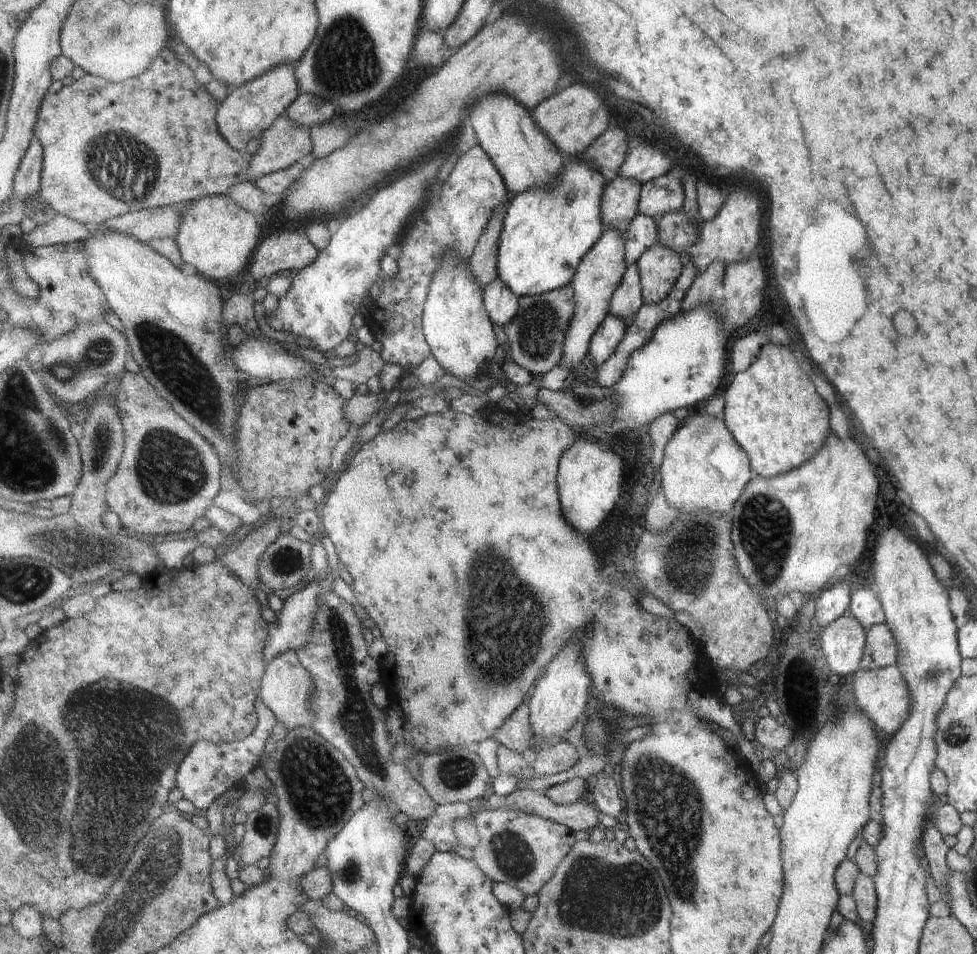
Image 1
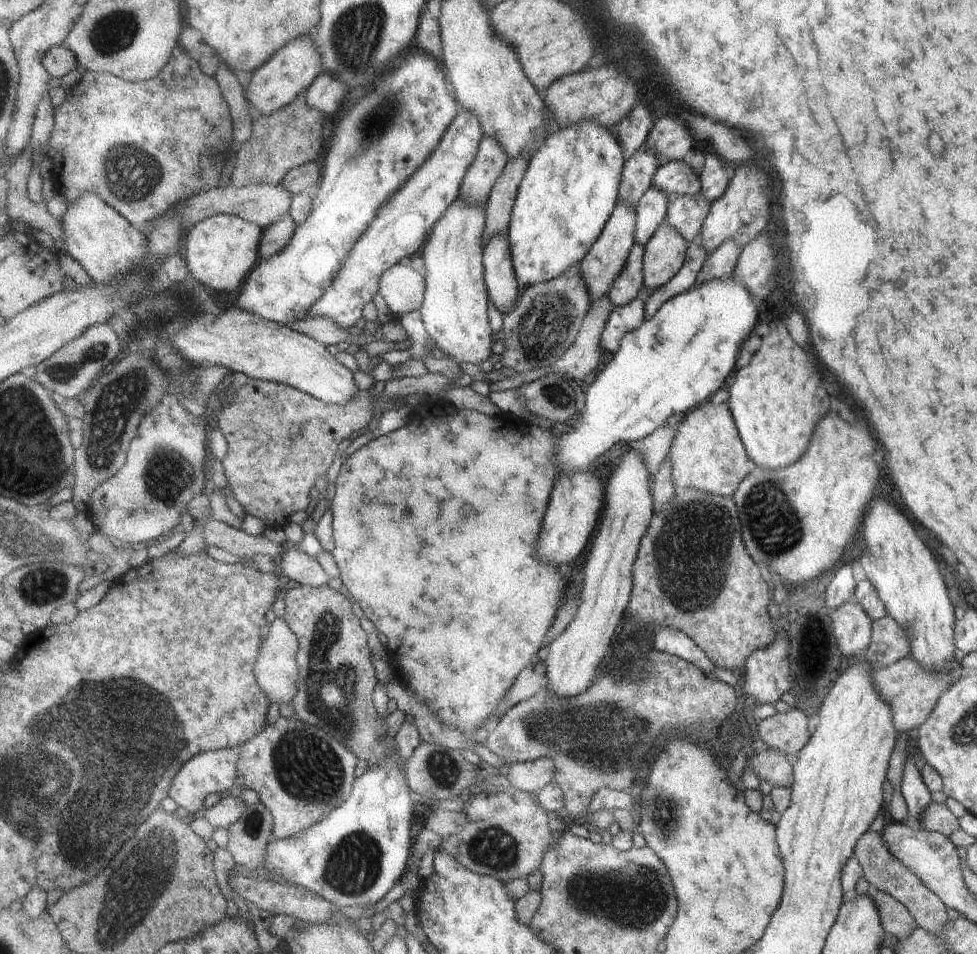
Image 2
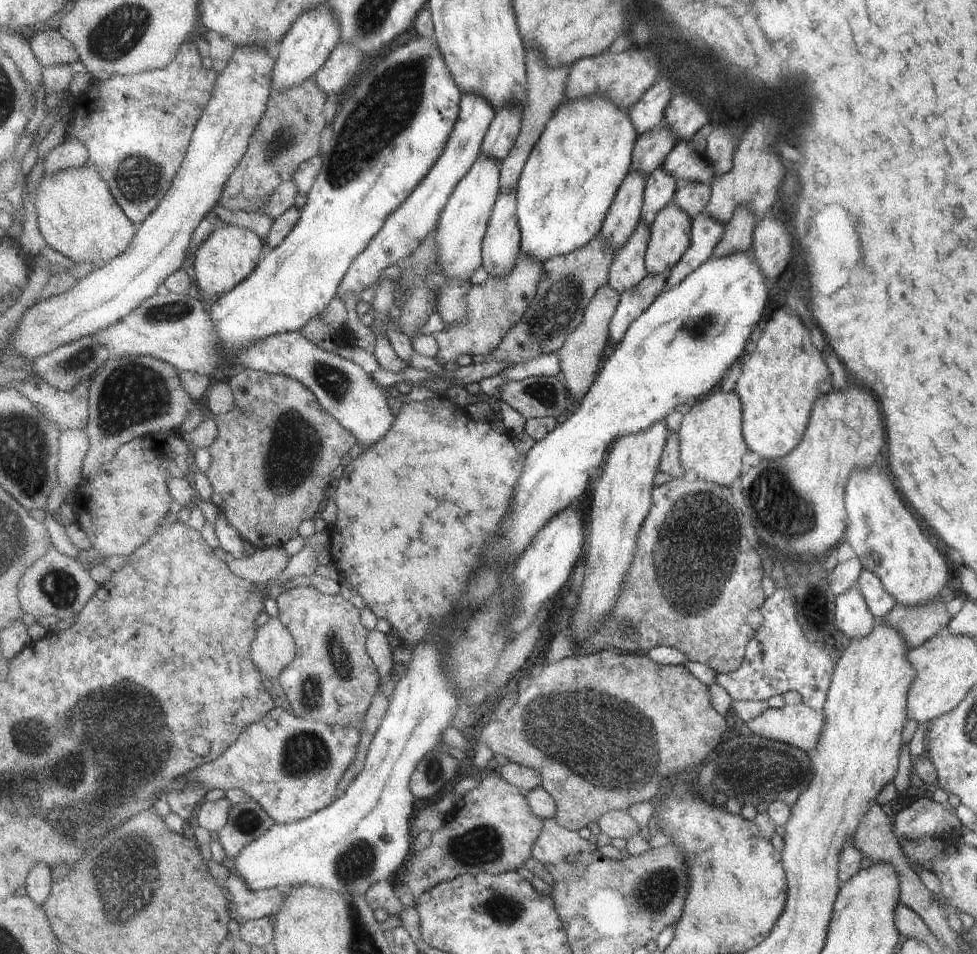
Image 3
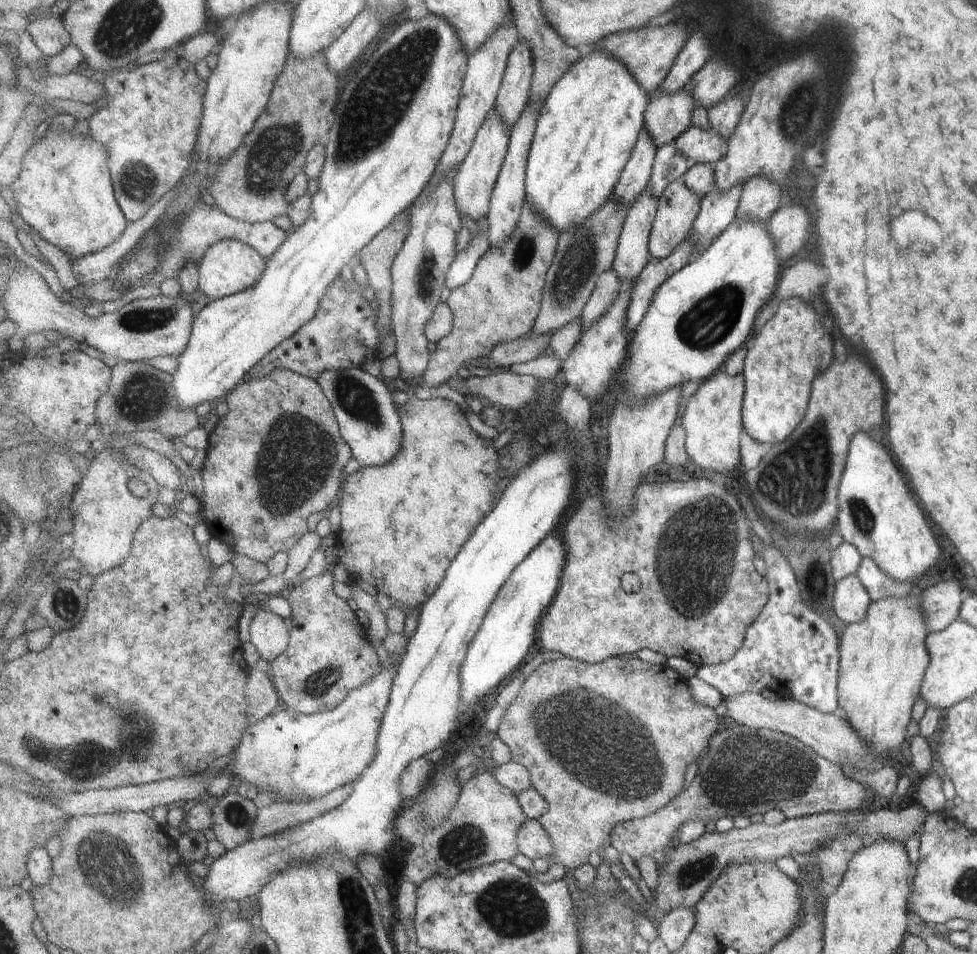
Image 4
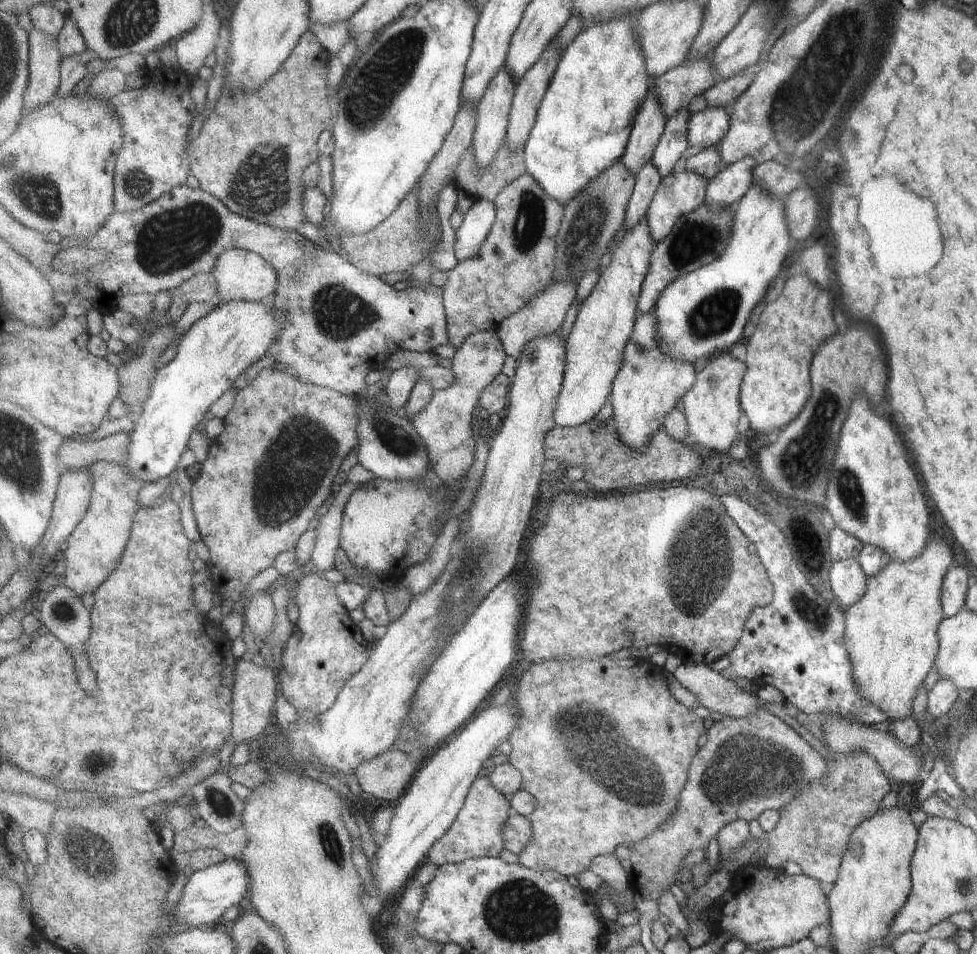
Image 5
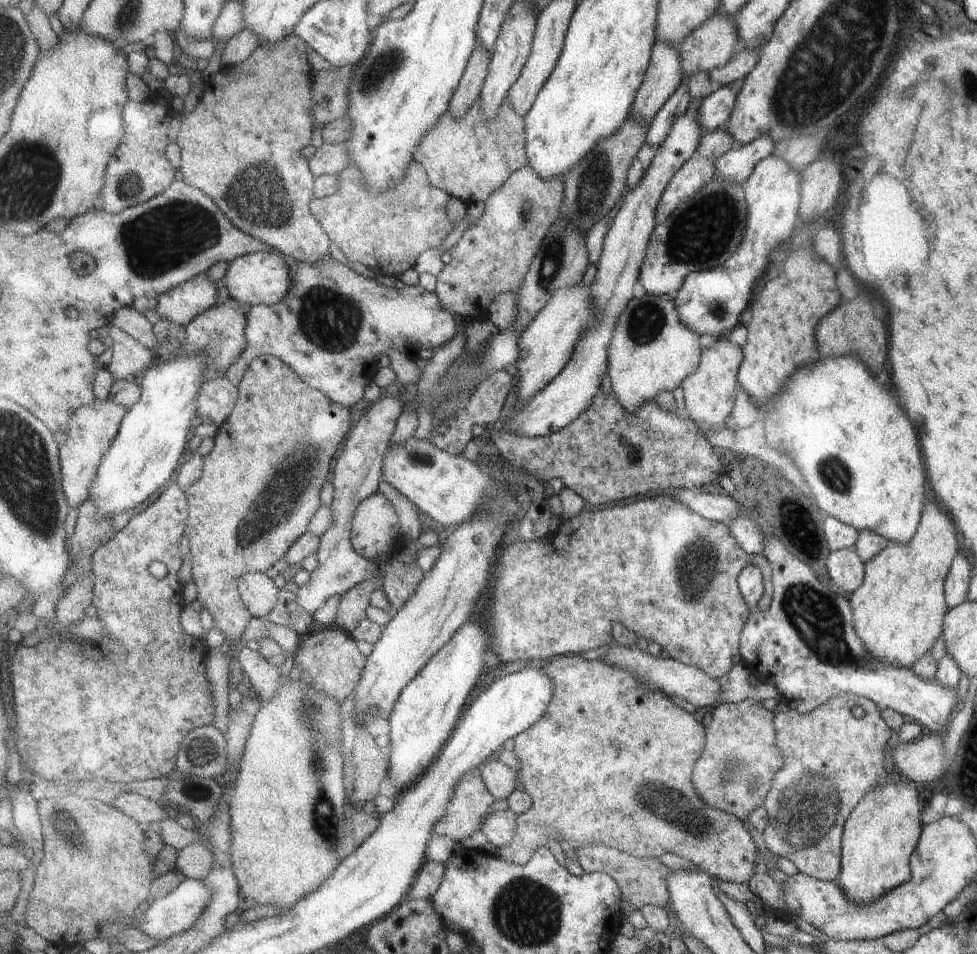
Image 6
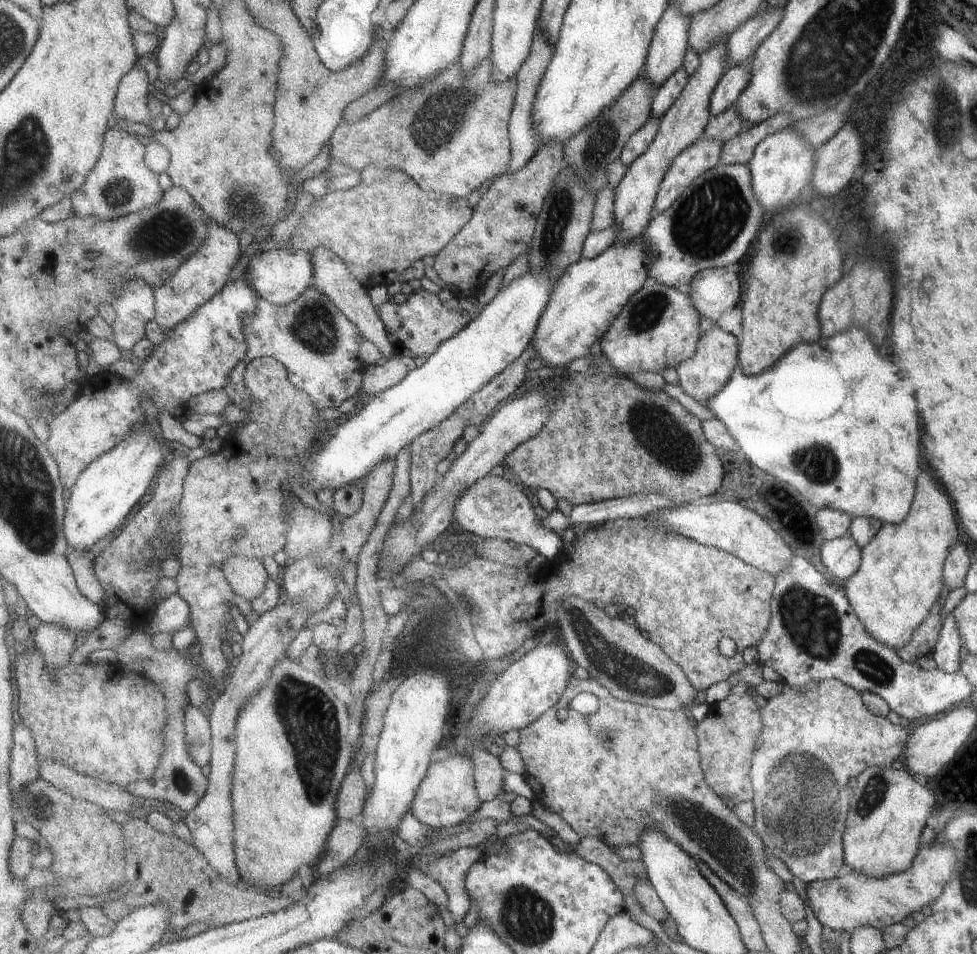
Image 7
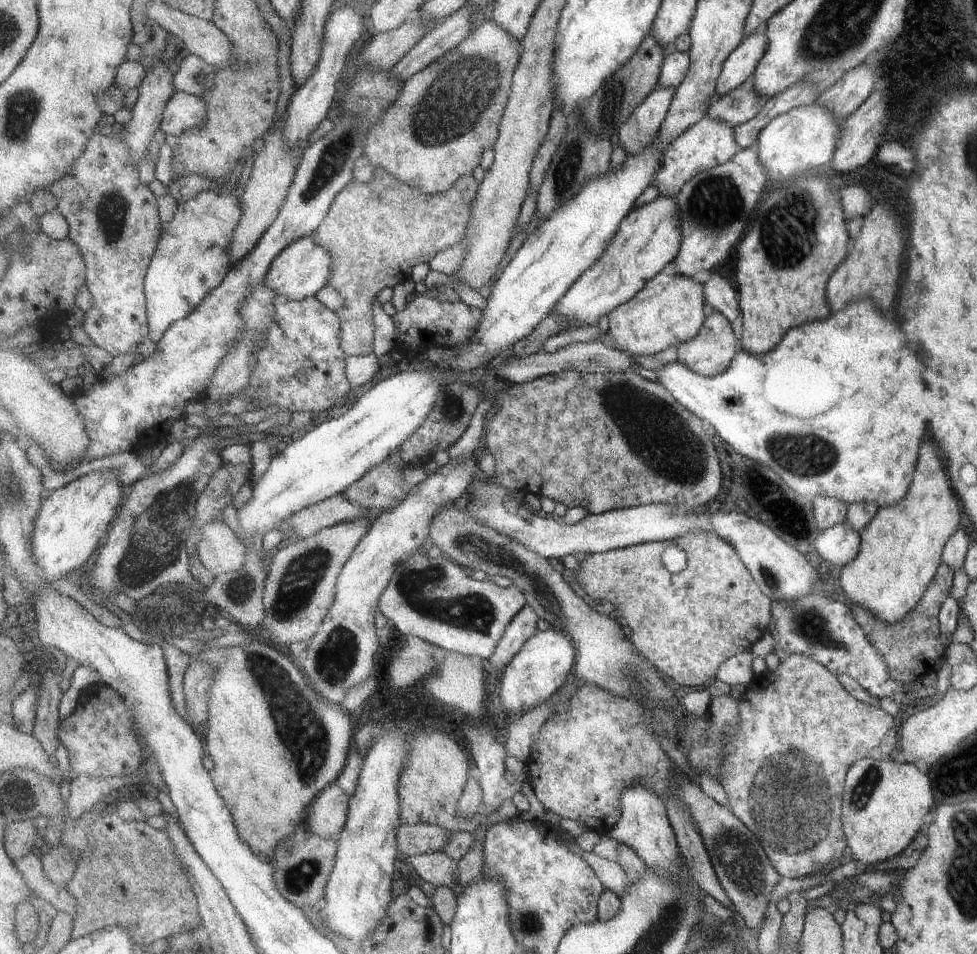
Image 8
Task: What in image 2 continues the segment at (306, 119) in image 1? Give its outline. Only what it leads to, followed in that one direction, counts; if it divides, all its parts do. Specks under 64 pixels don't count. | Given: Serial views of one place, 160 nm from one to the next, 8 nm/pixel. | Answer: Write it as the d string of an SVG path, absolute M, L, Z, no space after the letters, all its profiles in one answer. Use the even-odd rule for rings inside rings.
M325 71L305 92L310 107L320 110L326 118L333 116L345 98L345 83L334 73Z

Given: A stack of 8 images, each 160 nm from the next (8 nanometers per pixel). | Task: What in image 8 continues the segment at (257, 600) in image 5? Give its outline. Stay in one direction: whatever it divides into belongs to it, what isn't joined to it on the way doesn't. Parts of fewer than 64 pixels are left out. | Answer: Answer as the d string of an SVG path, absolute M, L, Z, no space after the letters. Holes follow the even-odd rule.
M215 521L202 528L198 554L209 578L243 568L247 549L237 534L223 521Z

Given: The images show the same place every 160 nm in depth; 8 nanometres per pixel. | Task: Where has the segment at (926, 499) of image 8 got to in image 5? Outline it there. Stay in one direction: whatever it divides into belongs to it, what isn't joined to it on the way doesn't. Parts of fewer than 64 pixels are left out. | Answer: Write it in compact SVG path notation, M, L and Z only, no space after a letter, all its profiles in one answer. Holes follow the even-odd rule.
M937 538L929 540L923 552L912 561L891 561L873 577L866 578L866 589L861 600L844 611L842 634L845 650L851 663L852 681L867 703L879 707L885 720L896 721L911 714L911 701L917 688L929 672L938 649L936 628L942 619L940 605L941 583L949 566L953 564L951 550Z

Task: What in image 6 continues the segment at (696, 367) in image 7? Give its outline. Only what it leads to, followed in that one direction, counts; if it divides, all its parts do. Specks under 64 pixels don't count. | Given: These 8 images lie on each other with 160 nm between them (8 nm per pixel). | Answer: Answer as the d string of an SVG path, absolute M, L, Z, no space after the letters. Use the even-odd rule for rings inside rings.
M727 338L717 339L709 348L703 350L699 368L688 376L682 384L685 398L685 413L695 421L699 428L712 427L721 429L738 400L738 374L740 373L743 354L741 347L735 346Z

